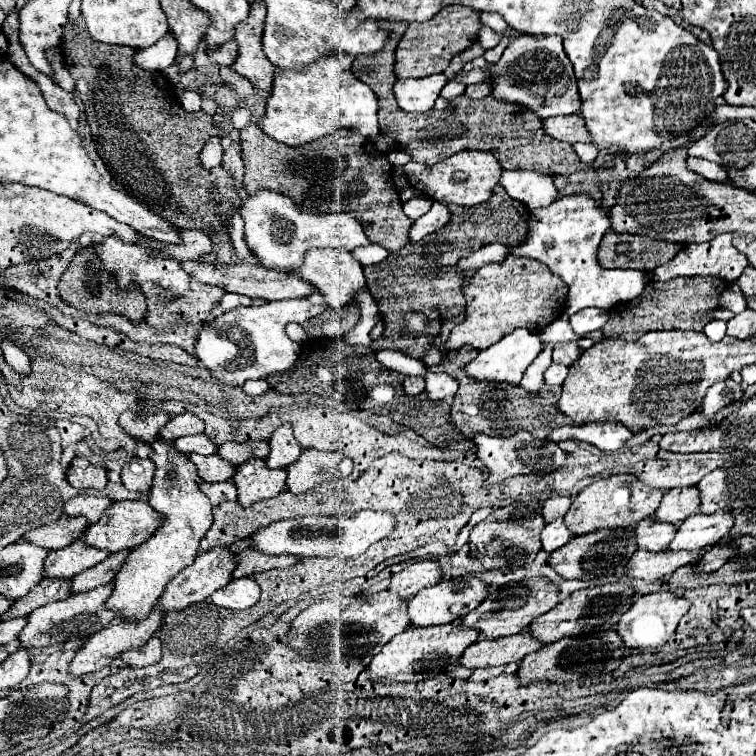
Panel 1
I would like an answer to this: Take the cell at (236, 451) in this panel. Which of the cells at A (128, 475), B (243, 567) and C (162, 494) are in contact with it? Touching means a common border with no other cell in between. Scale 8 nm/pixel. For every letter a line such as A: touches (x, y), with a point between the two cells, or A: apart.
A: apart
B: apart
C: apart

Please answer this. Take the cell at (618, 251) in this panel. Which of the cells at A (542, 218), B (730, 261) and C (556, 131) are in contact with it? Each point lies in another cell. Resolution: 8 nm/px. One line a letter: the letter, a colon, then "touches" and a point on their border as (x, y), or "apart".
A: touches (614, 268)
B: touches (667, 261)
C: apart

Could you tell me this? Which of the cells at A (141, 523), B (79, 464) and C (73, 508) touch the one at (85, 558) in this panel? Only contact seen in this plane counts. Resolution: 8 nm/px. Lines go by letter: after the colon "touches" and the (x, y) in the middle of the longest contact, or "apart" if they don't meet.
A: touches (94, 546)
B: apart
C: apart

